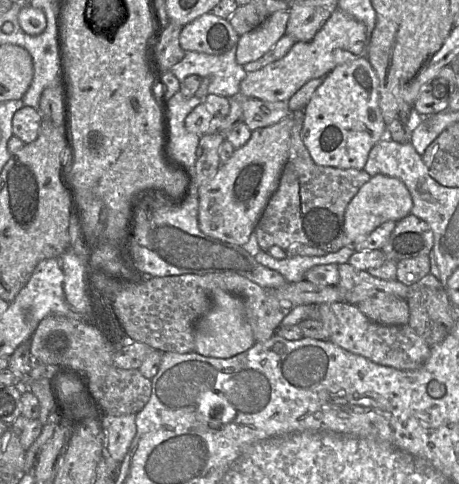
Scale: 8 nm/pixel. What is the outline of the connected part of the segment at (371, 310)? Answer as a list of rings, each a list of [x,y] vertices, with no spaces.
[[[377,293],[357,306],[370,320],[379,324],[402,325],[409,320],[406,300],[388,293]]]

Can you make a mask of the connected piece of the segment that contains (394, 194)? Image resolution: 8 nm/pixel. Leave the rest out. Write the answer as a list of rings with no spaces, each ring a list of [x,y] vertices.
[[[377,174],[361,186],[356,195],[347,205],[344,219],[345,236],[348,245],[367,236],[386,221],[399,221],[411,214],[412,196],[406,185],[398,178]]]

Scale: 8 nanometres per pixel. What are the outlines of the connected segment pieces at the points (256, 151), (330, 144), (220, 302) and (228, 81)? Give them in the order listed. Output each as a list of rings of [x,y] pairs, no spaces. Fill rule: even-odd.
[[[290,115],[276,124],[252,131],[250,139],[234,150],[229,160],[220,165],[208,182],[198,187],[198,224],[204,234],[238,246],[247,243],[278,187],[288,160],[292,126],[293,118]]]
[[[367,57],[340,64],[326,76],[304,108],[301,137],[316,164],[341,169],[364,169],[372,147],[382,138],[388,138],[379,106],[378,78]]]
[[[222,289],[211,292],[211,306],[197,321],[194,330],[194,352],[215,358],[229,358],[251,348],[255,343],[251,326],[246,321],[242,299]]]
[[[237,45],[220,55],[186,51],[183,59],[170,71],[182,82],[189,75],[211,79],[208,94],[227,98],[240,93],[240,84],[247,73],[236,60]]]

